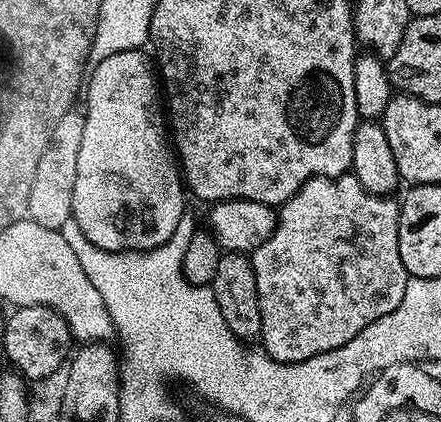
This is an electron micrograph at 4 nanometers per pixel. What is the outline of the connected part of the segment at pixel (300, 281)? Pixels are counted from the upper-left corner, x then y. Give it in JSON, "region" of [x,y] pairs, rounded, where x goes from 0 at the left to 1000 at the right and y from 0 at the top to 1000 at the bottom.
{"region":[[[796,410],[766,415],[757,424],[721,415],[714,424],[694,429],[694,438],[685,438],[685,448],[676,448],[676,457],[667,457],[667,467],[658,467],[646,481],[635,483],[621,552],[612,552],[612,562],[603,562],[603,571],[594,571],[594,581],[585,581],[585,590],[569,597],[567,604],[576,637],[576,666],[585,666],[585,723],[594,742],[594,770],[585,803],[587,810],[599,810],[592,815],[610,846],[635,860],[694,855],[721,836],[785,818],[785,808],[812,799],[812,789],[821,789],[821,780],[830,780],[830,770],[857,761],[857,751],[875,751],[875,742],[893,742],[893,732],[902,732],[902,720],[912,716],[912,694],[921,694],[921,675],[930,659],[921,628],[912,628],[912,600],[902,600],[905,512],[907,483],[896,469],[839,457]]]}

